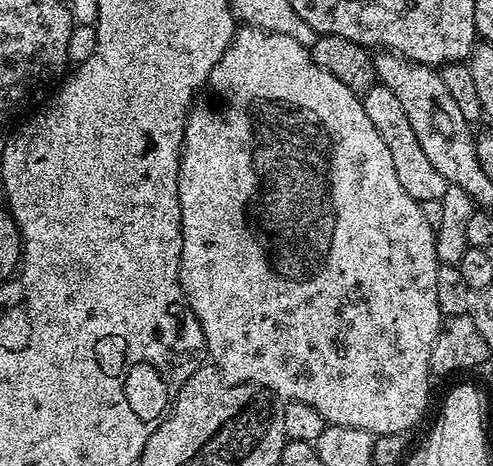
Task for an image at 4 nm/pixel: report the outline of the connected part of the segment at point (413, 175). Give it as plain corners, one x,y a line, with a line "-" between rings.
377,82
369,90
363,93
364,109
378,129
378,134
386,141
386,147
390,149
390,159
394,162
394,170
398,174
398,182
402,182
406,194
415,200
441,200
448,189
448,180
434,170
434,165
430,163
430,158
422,151
422,145
418,143
418,138
414,135
413,128
410,127
410,118
406,118
406,110
402,110
402,105
398,103
396,95
384,84

